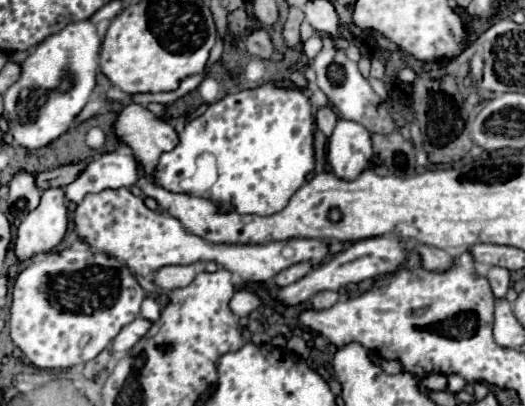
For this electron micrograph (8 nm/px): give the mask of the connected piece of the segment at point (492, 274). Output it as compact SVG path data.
M493 267L487 271L487 277L491 281L491 287L493 287L493 295L497 299L503 299L507 289L509 289L509 271L503 269L503 267Z

